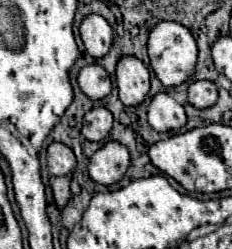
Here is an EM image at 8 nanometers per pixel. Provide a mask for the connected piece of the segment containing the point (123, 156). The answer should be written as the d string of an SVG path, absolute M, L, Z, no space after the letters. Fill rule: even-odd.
M109 141L89 159L87 173L95 183L113 185L125 175L127 167L129 167L129 151L121 143Z

